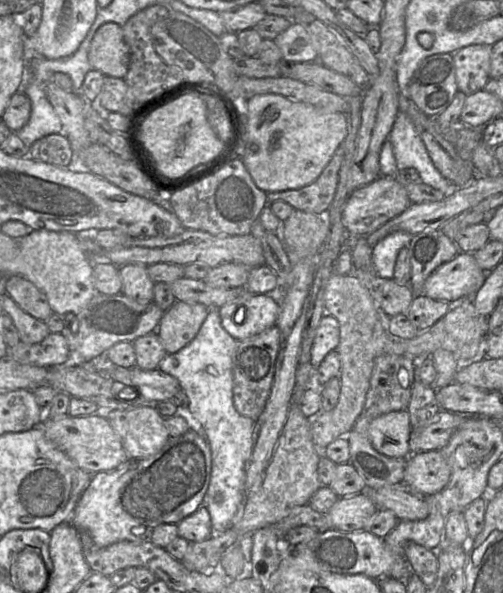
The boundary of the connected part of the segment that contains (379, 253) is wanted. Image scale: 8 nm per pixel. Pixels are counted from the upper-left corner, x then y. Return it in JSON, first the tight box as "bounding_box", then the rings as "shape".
{"bounding_box":[372,231,413,279],"shape":[[[396,231],[380,240],[373,248],[372,261],[377,275],[381,278],[392,279],[397,255],[403,247],[407,247],[413,235],[406,231]]]}

